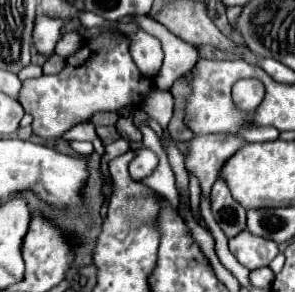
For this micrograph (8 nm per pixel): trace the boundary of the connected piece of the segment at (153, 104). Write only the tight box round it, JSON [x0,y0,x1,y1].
[140,91,174,142]

